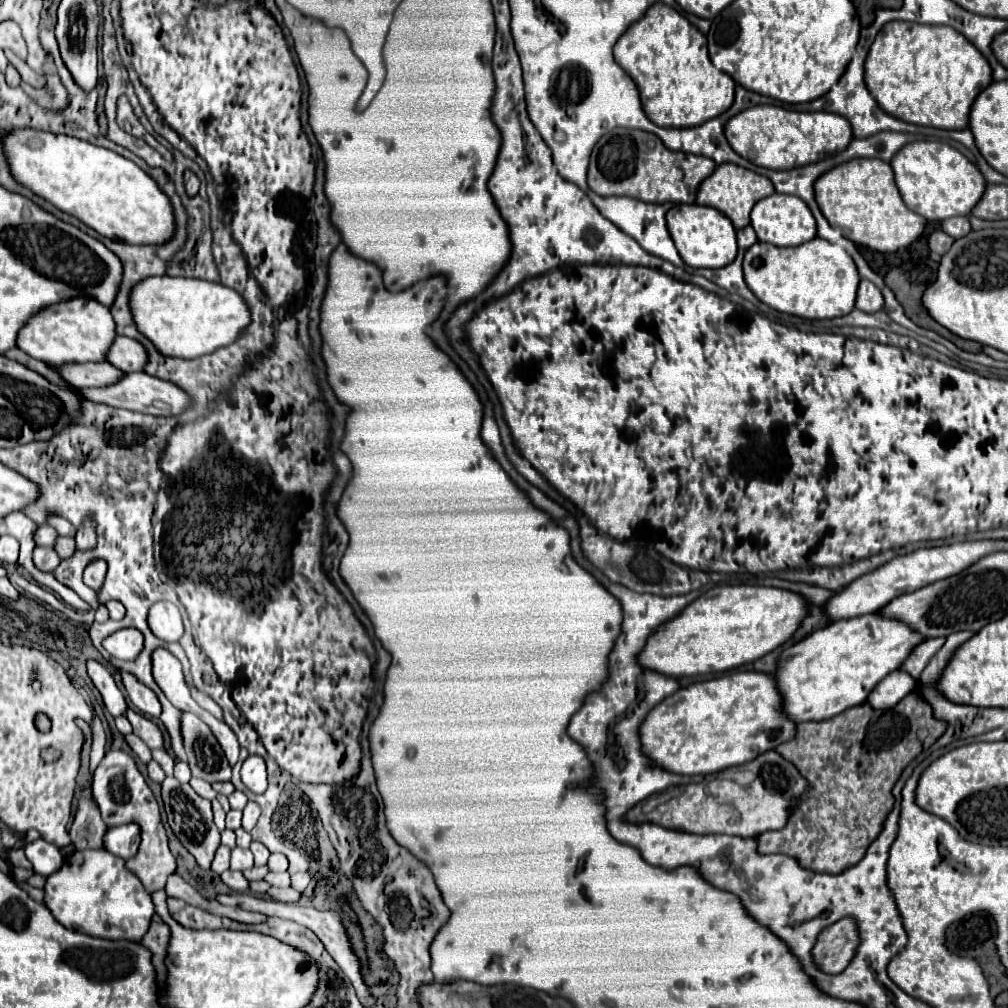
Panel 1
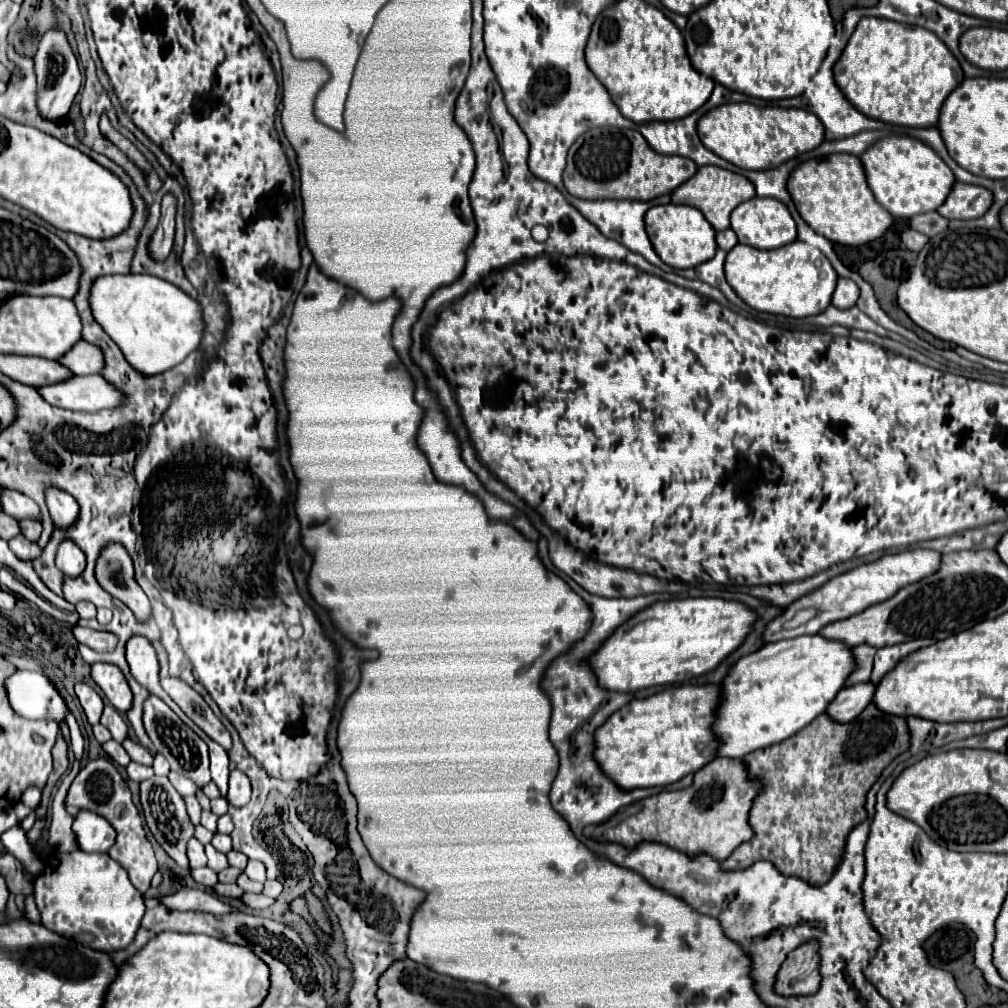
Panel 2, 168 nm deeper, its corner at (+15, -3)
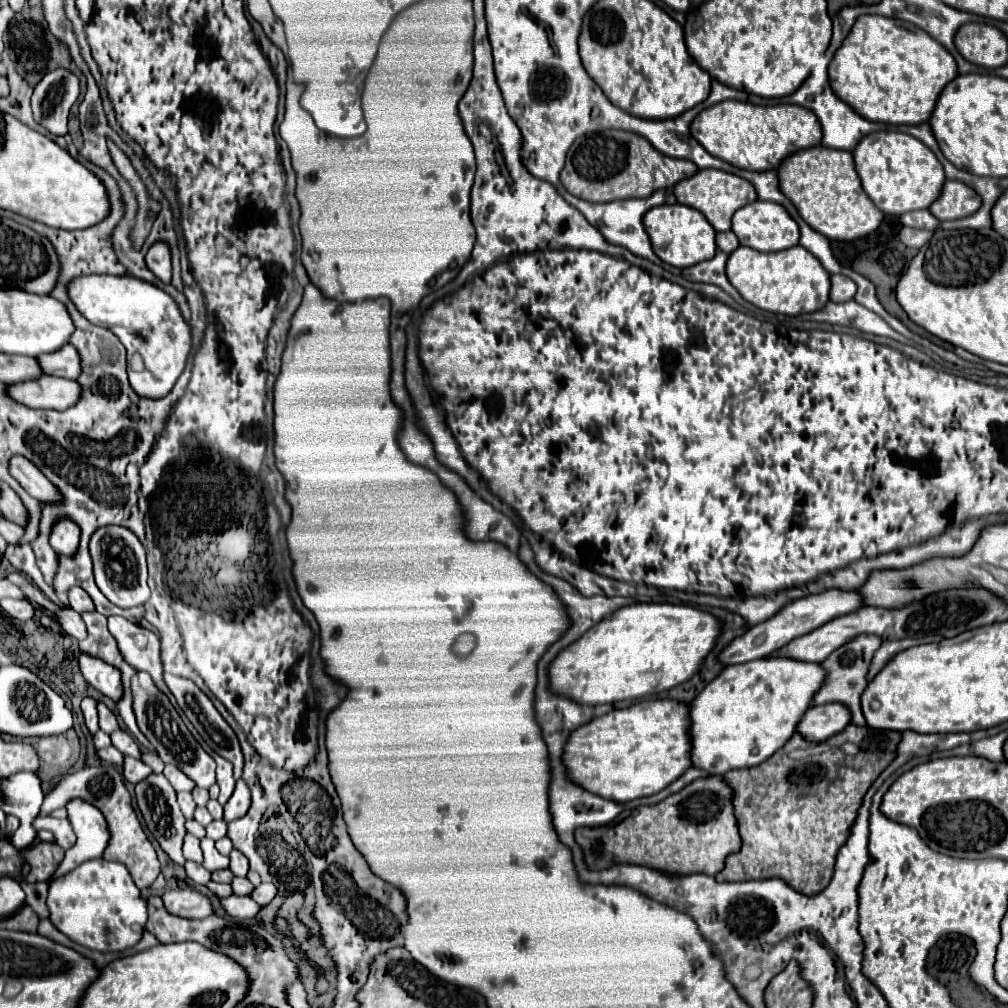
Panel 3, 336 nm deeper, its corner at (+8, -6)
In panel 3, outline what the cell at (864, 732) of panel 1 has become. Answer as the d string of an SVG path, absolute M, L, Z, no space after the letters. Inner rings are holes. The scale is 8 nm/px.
M848 725L844 731L828 737L826 741L822 743L816 743L816 741L808 741L806 737L802 737L800 733L794 733L792 741L788 741L788 745L784 745L784 749L778 749L768 761L756 765L756 767L744 767L744 769L734 769L734 771L728 771L724 775L724 779L728 781L728 785L732 785L734 789L734 809L736 809L736 819L738 819L738 827L740 827L740 837L742 837L742 849L734 855L730 855L726 859L726 867L716 875L718 881L748 881L748 879L768 879L768 877L780 877L782 881L786 881L792 889L796 889L798 893L804 893L804 895L816 895L820 893L828 881L832 879L832 873L834 873L834 861L836 861L836 853L838 849L846 843L848 839L848 833L858 817L858 809L862 805L862 799L866 795L866 791L870 789L870 785L876 781L876 777L896 759L896 749L898 749L898 743L902 739L902 733L900 731L882 731L882 729L872 729L868 725L860 727L860 725ZM844 743L854 743L858 747L858 753L856 755L848 755L844 753L842 745Z

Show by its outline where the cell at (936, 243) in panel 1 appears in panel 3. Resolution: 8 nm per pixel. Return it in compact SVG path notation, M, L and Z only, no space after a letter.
M902 227L900 231L900 241L908 247L914 247L914 249L920 249L924 243L928 243L932 237L930 231L926 229L912 229L912 227Z

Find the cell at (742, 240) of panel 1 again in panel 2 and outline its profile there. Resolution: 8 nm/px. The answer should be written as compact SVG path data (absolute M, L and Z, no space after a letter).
M731 228L717 232L715 240L717 240L717 246L719 246L721 250L731 250L731 248L737 244L737 236L735 236L735 232L733 232Z

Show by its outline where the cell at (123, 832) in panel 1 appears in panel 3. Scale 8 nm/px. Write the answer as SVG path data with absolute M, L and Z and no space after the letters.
M80 799L68 803L68 821L72 823L78 839L76 839L76 845L66 851L66 857L60 863L54 877L60 877L72 871L76 865L88 859L102 857L110 841L110 831L104 815L90 803L84 803Z

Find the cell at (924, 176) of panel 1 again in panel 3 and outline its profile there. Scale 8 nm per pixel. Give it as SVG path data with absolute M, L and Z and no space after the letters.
M900 131L870 133L852 151L856 171L862 179L862 187L874 205L886 215L902 215L908 211L928 209L936 201L946 183L944 169L936 155L916 137Z

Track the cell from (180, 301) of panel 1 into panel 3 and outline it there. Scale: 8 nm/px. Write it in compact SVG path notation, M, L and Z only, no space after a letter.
M114 275L78 277L76 281L72 281L68 291L70 291L74 305L80 309L80 313L90 323L96 323L104 329L110 329L120 339L120 343L128 351L128 363L132 361L134 355L140 355L144 369L128 369L132 389L142 397L164 397L166 393L170 393L176 379L184 371L188 355L192 351L192 327L184 321L178 303L160 287L156 287L144 279L140 281L138 277L130 277L130 275L122 275L122 277L114 277Z

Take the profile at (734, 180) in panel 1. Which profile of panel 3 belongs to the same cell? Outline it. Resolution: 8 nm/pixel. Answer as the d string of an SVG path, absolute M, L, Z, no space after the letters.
M702 169L698 171L696 175L680 181L676 187L674 187L674 195L678 199L678 203L682 205L688 205L688 207L694 207L698 209L710 223L716 231L730 231L730 225L732 225L732 215L758 199L756 195L756 189L752 183L748 183L746 179L742 177L736 177L732 173L726 173L726 171L718 171L718 169Z

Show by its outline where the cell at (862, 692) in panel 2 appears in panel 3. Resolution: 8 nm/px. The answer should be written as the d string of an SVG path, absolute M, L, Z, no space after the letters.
M824 703L808 709L804 721L800 721L798 731L808 739L824 741L824 737L832 737L832 733L840 733L852 721L852 713L842 703Z

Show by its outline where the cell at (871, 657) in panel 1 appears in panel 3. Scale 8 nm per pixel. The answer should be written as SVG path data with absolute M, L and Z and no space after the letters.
M790 657L754 659L724 667L692 701L692 763L708 775L724 775L730 769L760 765L782 749L810 709L824 685L822 663Z

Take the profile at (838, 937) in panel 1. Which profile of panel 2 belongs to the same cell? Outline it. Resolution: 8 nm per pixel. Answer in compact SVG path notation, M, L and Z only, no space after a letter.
M807 942L787 954L775 978L775 994L779 996L811 996L819 990L819 946Z

